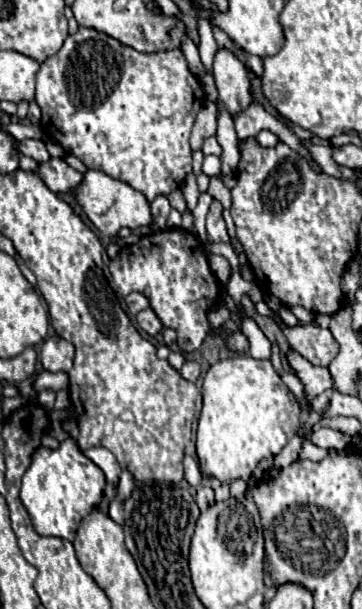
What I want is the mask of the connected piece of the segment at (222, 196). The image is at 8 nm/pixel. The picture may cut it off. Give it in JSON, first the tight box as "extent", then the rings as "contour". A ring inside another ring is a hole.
{"extent":[208,177,232,209],"contour":[[[212,177],[212,179],[210,179],[210,189],[208,189],[208,193],[210,193],[214,199],[220,199],[222,205],[224,205],[224,209],[230,209],[230,205],[232,205],[230,189],[222,183],[220,177]]]}

